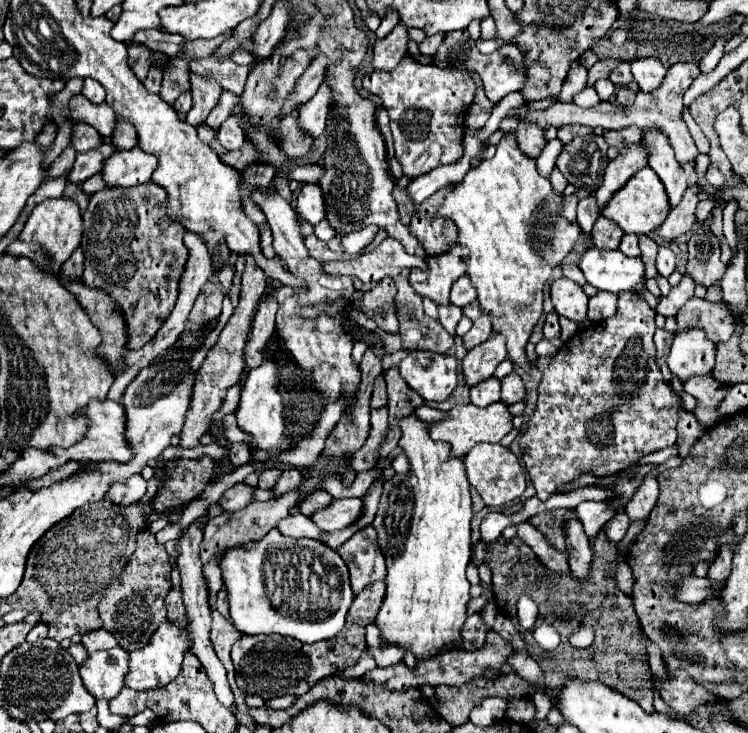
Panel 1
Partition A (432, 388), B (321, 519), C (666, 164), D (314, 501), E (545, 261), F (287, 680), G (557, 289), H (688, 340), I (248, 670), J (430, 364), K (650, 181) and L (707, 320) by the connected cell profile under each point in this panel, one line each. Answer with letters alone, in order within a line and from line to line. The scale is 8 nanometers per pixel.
A J
B
C
D
E
F I
G
H
K
L

